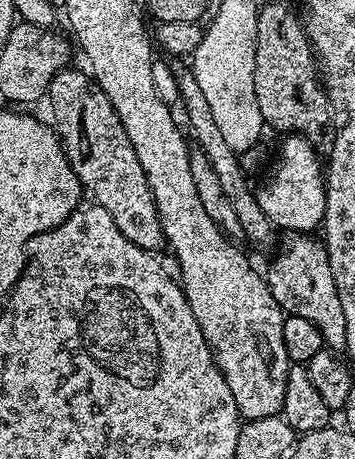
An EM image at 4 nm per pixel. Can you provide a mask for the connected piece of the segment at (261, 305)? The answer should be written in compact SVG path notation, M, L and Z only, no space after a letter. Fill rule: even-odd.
M142 20L142 21L140 21L140 23L135 23L135 27L133 27L133 31L131 31L131 35L129 35L129 37L127 37L127 47L117 47L117 49L113 49L113 53L111 53L111 55L113 55L113 61L111 61L111 63L113 63L113 65L105 65L105 69L107 69L107 71L105 71L105 81L103 81L103 88L102 88L102 89L101 89L101 90L102 90L102 91L103 91L103 93L104 93L104 94L107 94L107 93L111 93L111 107L115 107L115 111L116 111L116 112L117 112L117 114L118 114L118 115L119 115L119 119L120 119L120 120L121 120L121 122L122 122L122 123L123 123L123 131L127 131L127 139L131 139L131 143L132 143L132 144L133 144L133 146L134 146L134 147L135 147L135 155L139 155L139 164L140 164L140 165L141 165L141 166L143 166L143 175L147 175L147 183L148 183L148 184L149 184L149 186L150 186L150 187L151 187L151 195L152 195L152 196L153 196L153 198L154 198L154 199L155 199L155 207L156 207L156 208L157 208L157 214L158 214L158 215L159 215L159 219L160 219L160 220L161 220L161 226L162 226L162 227L163 227L163 231L164 231L164 232L165 232L165 239L166 239L166 242L167 242L167 245L168 245L168 248L170 248L170 247L171 247L171 248L173 248L173 253L174 253L174 255L175 255L175 256L177 256L177 265L178 265L178 267L179 267L179 268L181 268L181 277L180 277L180 276L179 276L179 284L180 284L180 286L181 286L181 288L182 288L182 289L184 289L184 290L185 290L185 298L186 298L186 299L187 299L187 303L188 303L188 304L189 304L189 306L190 306L190 307L191 307L191 315L195 315L195 319L196 319L196 320L197 320L197 322L198 322L198 323L199 323L199 327L200 327L200 328L201 328L201 330L202 330L202 331L203 331L203 339L204 339L204 340L205 340L205 342L206 342L206 343L208 343L208 345L209 345L209 350L210 350L210 351L212 351L212 352L213 352L213 362L214 362L214 363L215 363L215 364L217 364L217 370L219 370L219 372L220 372L220 373L221 373L221 377L222 377L222 378L223 378L223 379L225 379L225 380L226 380L226 381L227 381L227 387L229 387L229 388L230 388L230 389L231 389L231 395L235 395L235 403L236 403L236 404L237 404L237 411L238 411L238 414L240 414L240 416L241 416L241 417L242 417L242 418L245 418L245 419L248 419L248 420L250 420L250 421L254 421L254 420L255 420L255 419L263 419L263 418L264 418L264 417L276 417L276 416L278 416L278 414L280 414L280 412L281 412L281 408L282 408L282 407L283 407L283 399L284 399L284 398L285 398L285 392L286 392L286 391L287 391L287 375L288 375L288 374L289 374L289 367L290 367L290 364L291 364L291 362L290 362L290 360L289 360L289 357L288 357L288 353L287 353L287 347L286 347L286 346L285 346L285 343L284 343L284 339L283 339L283 325L284 325L284 321L285 321L285 318L286 318L286 314L285 314L285 313L284 313L284 312L283 312L283 311L282 311L282 309L281 309L281 308L280 308L280 307L279 307L279 303L278 303L278 302L277 302L277 301L276 301L276 299L275 299L275 298L274 298L274 297L273 297L273 293L272 293L272 291L271 291L271 290L269 290L269 283L268 283L268 280L266 280L266 278L265 278L265 277L264 277L264 276L262 276L262 274L261 274L261 277L260 277L260 275L259 275L259 274L257 274L257 273L256 273L256 271L255 271L255 270L253 270L253 265L252 265L252 263L251 263L251 262L249 262L249 261L248 261L248 259L247 259L247 258L245 258L245 253L244 253L244 251L243 251L243 250L241 250L241 249L240 249L240 247L239 247L239 246L237 246L237 244L238 244L238 242L237 242L237 241L236 241L236 240L233 240L233 239L230 239L230 238L229 238L229 237L227 237L227 236L226 236L226 234L225 234L225 232L224 232L224 230L222 230L222 229L221 229L221 228L220 228L220 226L218 226L218 225L217 225L217 224L216 224L216 223L215 223L215 220L214 220L214 219L211 219L211 216L210 216L210 215L207 215L207 210L206 210L206 208L204 208L204 207L203 207L203 204L202 204L202 200L201 200L201 199L199 199L199 194L198 194L198 192L197 192L197 191L195 191L195 184L194 184L194 180L193 180L193 179L191 179L191 167L190 167L190 160L189 160L189 158L188 158L188 155L189 155L189 153L190 153L190 150L191 150L191 145L190 145L190 142L189 142L189 141L188 141L188 140L187 140L187 137L186 137L186 134L185 134L185 133L184 133L184 132L183 132L183 129L182 129L182 133L183 133L183 134L181 134L181 129L180 129L180 127L179 127L179 126L177 126L177 121L176 121L176 119L175 119L175 118L173 118L173 112L174 112L174 110L173 110L173 109L172 109L172 108L171 108L171 107L170 107L170 105L168 105L168 104L167 104L167 103L163 103L163 99L159 99L159 95L155 95L155 81L154 81L154 80L153 80L153 79L151 79L151 67L152 67L152 66L153 66L153 64L155 64L155 57L153 57L153 47L154 47L154 48L155 48L155 45L154 45L154 42L153 42L153 41L152 41L152 40L151 40L151 33L150 33L150 30L149 30L149 33L148 33L148 31L147 31L147 30L146 30L146 29L147 29L147 25L146 25L146 22L145 22L145 21L144 21L144 20ZM117 57L127 57L127 59L125 59L125 61L127 61L127 63L115 63L115 61L119 61L119 59L117 59Z

